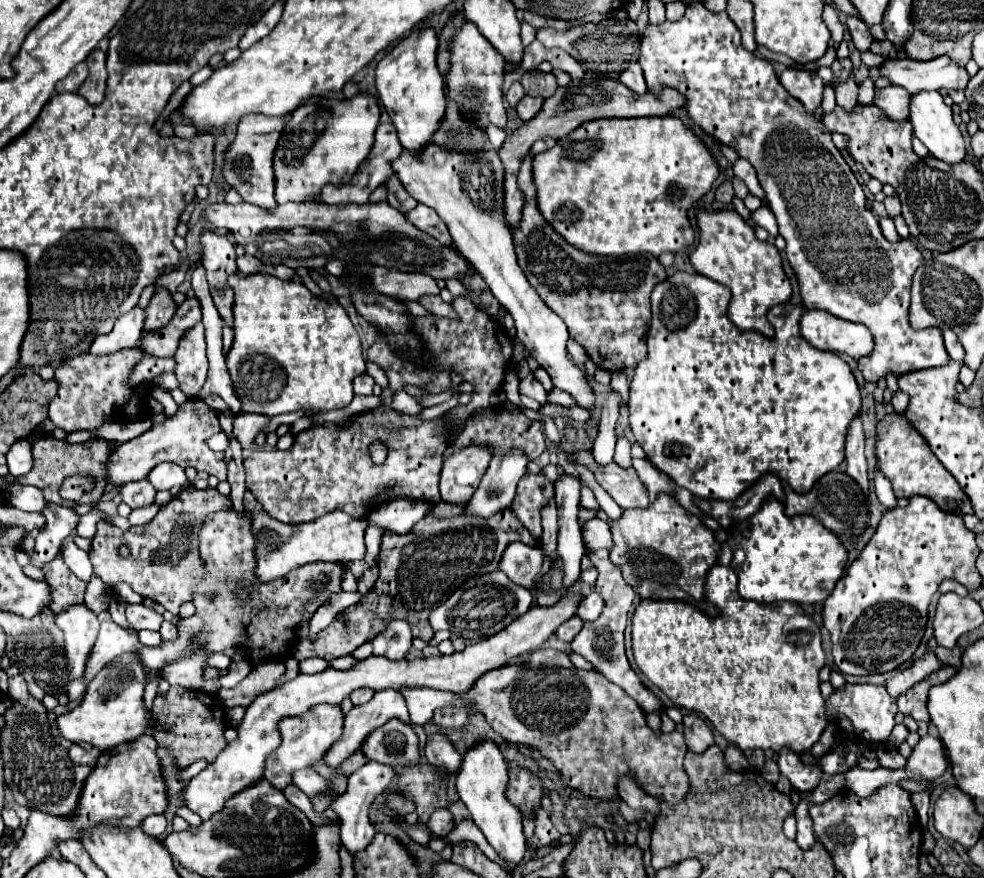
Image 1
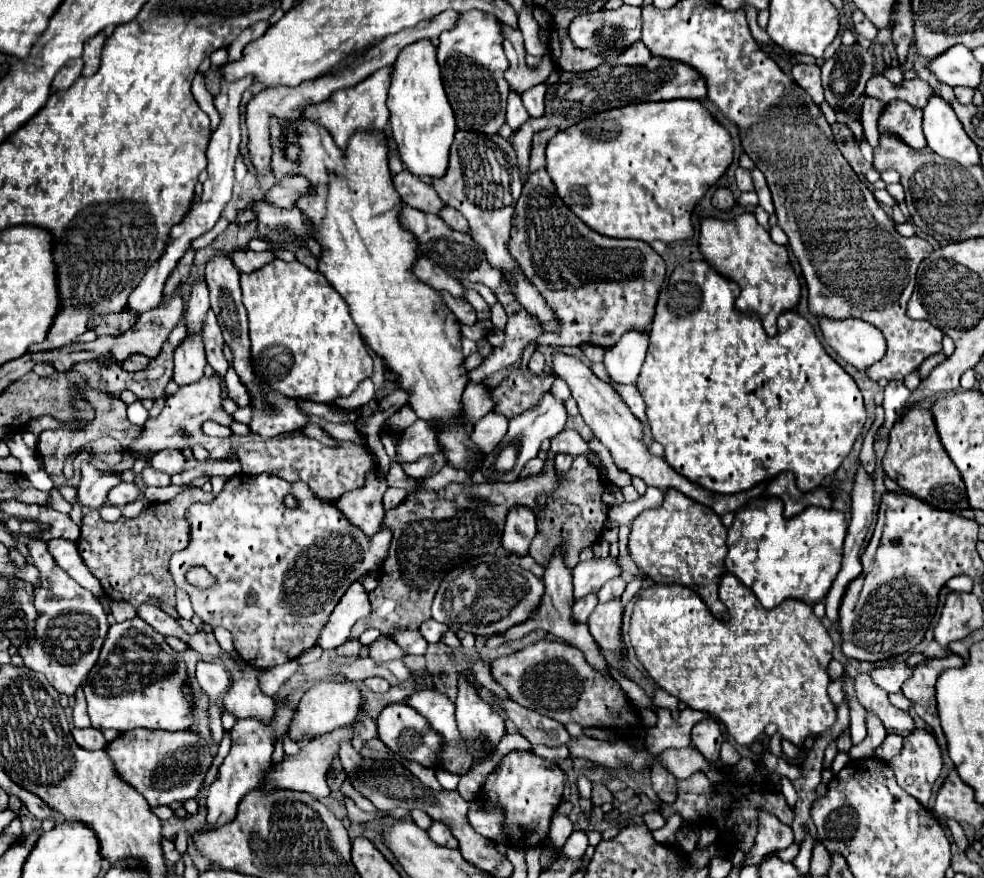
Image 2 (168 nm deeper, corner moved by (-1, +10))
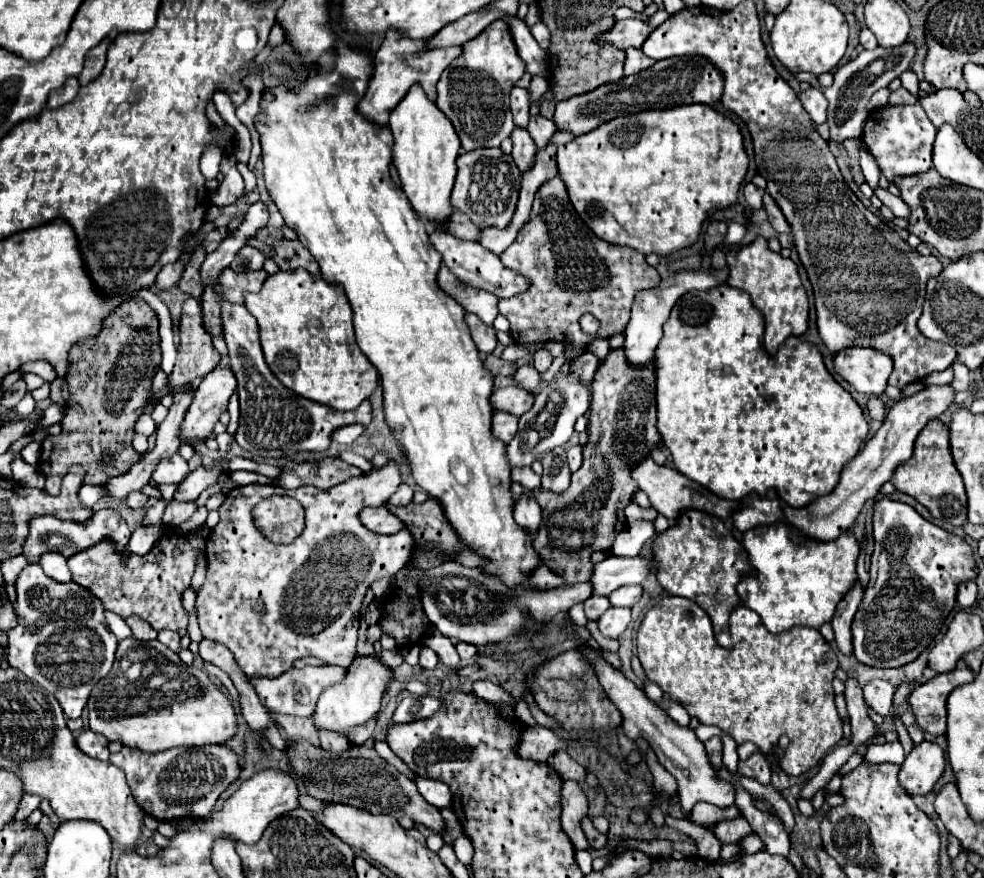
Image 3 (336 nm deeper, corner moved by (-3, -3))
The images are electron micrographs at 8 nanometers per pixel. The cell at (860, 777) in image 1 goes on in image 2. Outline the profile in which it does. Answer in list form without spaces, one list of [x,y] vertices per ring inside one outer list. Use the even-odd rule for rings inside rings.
[[[911,732],[903,742],[903,750],[891,758],[889,766],[895,772],[897,784],[927,806],[933,782],[939,778],[943,766],[941,750],[933,732]]]

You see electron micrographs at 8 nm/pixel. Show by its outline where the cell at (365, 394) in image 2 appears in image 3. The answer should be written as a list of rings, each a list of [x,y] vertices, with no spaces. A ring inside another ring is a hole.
[[[221,303],[221,321],[223,321],[223,339],[229,349],[229,367],[237,379],[237,395],[241,401],[241,419],[239,429],[235,433],[235,441],[245,451],[261,451],[261,449],[281,449],[285,455],[293,455],[297,451],[325,451],[331,441],[331,433],[337,427],[361,423],[371,423],[373,405],[365,399],[353,411],[337,411],[327,405],[317,405],[307,401],[289,389],[285,389],[275,375],[267,369],[263,359],[263,351],[259,345],[257,321],[247,313],[245,305],[239,303]]]

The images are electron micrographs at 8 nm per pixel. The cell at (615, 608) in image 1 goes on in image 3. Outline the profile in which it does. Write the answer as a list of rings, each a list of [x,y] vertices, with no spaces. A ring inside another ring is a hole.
[[[607,609],[597,625],[599,625],[599,631],[603,637],[609,637],[609,639],[617,639],[629,625],[631,621],[631,609]]]

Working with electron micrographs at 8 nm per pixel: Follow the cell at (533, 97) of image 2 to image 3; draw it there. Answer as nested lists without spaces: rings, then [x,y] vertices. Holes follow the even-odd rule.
[[[537,115],[537,117],[531,117],[531,121],[527,125],[527,131],[531,133],[535,145],[539,149],[543,149],[557,129],[555,129],[555,123],[551,119],[545,119],[543,115]]]

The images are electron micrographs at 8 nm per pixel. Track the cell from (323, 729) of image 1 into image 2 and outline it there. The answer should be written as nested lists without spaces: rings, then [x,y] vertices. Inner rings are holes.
[[[317,682],[315,686],[311,686],[301,702],[299,702],[299,712],[293,718],[293,724],[289,728],[289,734],[293,740],[297,740],[301,734],[307,734],[311,738],[333,732],[335,728],[343,728],[355,722],[355,718],[359,716],[363,706],[363,696],[361,690],[355,684],[343,684],[343,682]]]

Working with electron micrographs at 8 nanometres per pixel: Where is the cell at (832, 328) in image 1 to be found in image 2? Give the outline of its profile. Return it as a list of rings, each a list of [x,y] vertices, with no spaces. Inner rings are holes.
[[[821,318],[821,332],[825,342],[851,366],[865,372],[871,364],[879,362],[885,356],[885,338],[883,334],[865,324],[863,320],[829,320]]]

